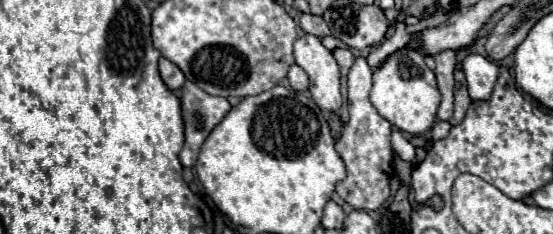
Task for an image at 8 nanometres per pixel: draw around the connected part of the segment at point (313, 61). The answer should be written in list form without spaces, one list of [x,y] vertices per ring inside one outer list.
[[[302,35],[294,43],[294,59],[310,77],[310,95],[322,111],[336,113],[342,105],[340,71],[334,55],[314,35]]]

